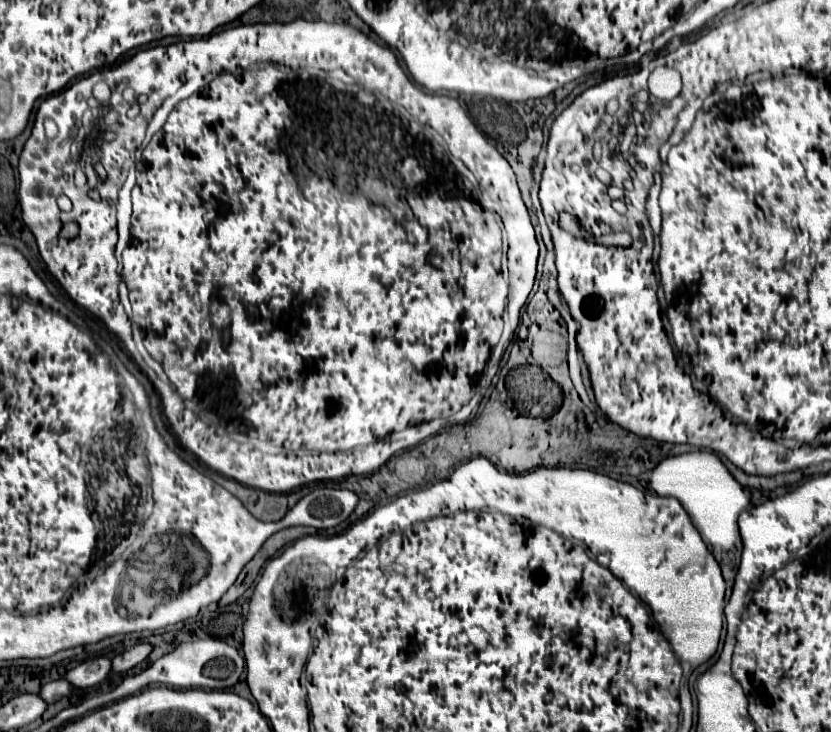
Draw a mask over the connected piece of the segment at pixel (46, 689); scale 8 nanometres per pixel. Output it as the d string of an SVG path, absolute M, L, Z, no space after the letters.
M58 679L58 681L50 681L42 687L40 691L40 697L48 703L56 703L60 697L64 695L70 695L72 693L72 685L66 681L66 679Z

